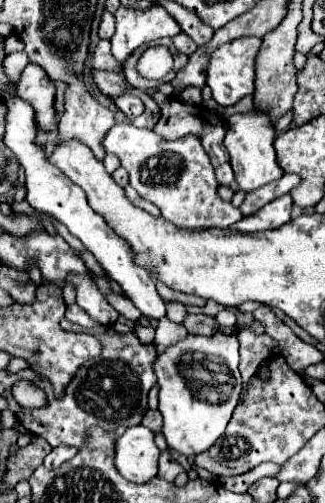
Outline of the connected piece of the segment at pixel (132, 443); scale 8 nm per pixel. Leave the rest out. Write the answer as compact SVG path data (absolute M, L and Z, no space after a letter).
M144 426L128 428L116 440L114 464L134 484L144 484L158 474L158 456L160 450L154 444L154 434Z

